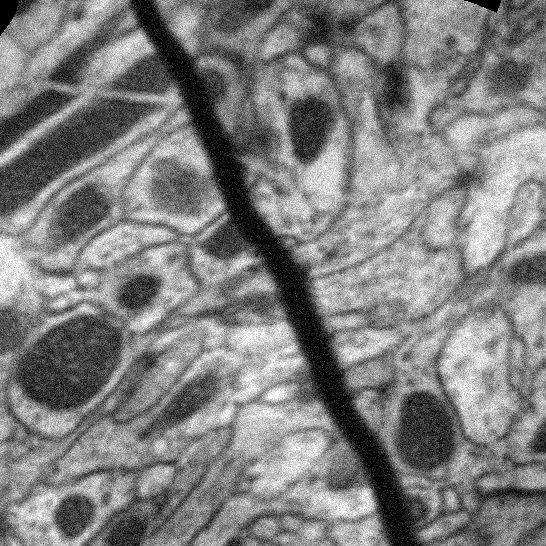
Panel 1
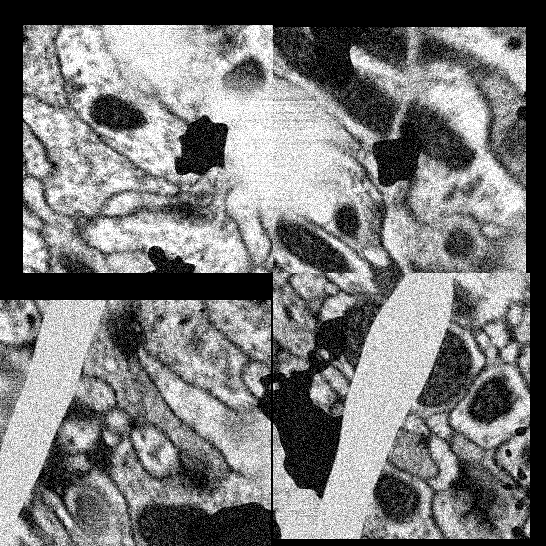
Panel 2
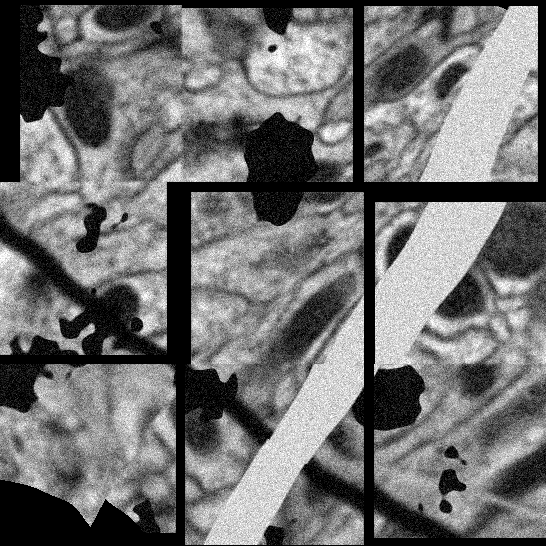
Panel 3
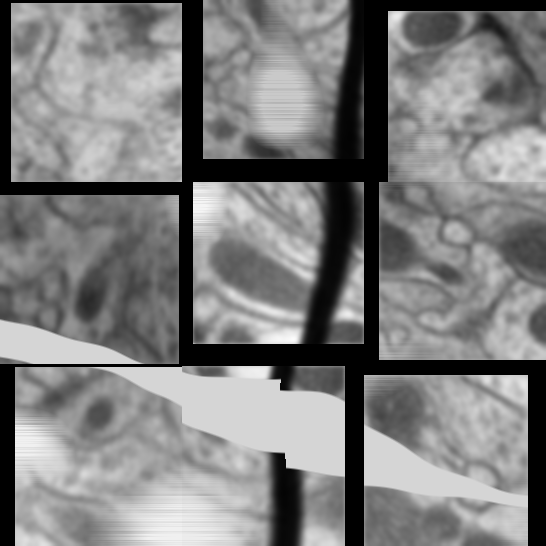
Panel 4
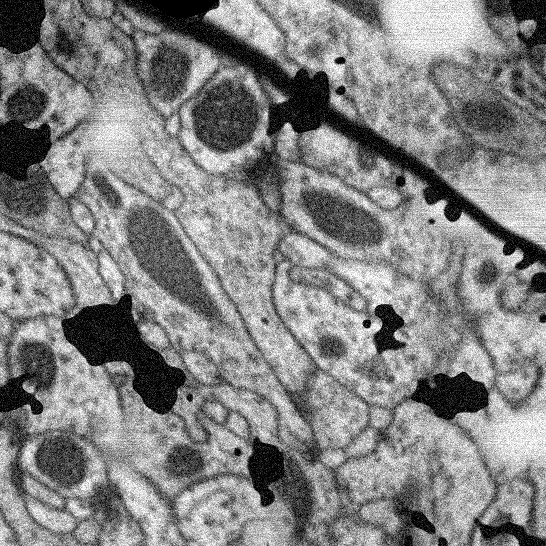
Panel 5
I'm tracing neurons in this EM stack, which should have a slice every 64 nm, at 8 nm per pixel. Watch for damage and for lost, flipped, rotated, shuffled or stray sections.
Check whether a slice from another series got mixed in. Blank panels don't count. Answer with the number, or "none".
none

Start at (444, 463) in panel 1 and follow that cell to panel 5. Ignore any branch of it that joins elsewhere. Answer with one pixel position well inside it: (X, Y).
(161, 451)

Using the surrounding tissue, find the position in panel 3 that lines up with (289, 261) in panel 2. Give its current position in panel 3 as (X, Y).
(318, 282)

